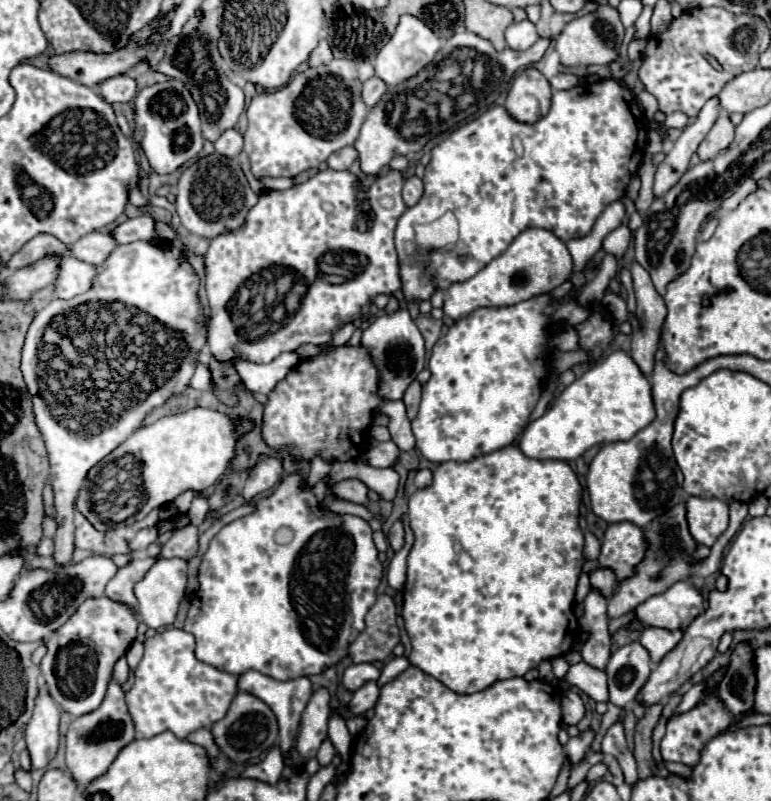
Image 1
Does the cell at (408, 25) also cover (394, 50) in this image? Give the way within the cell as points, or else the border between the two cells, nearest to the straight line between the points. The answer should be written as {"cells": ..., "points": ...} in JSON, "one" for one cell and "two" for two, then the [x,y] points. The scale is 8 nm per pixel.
{"cells":"one","points":[[401,37]]}

